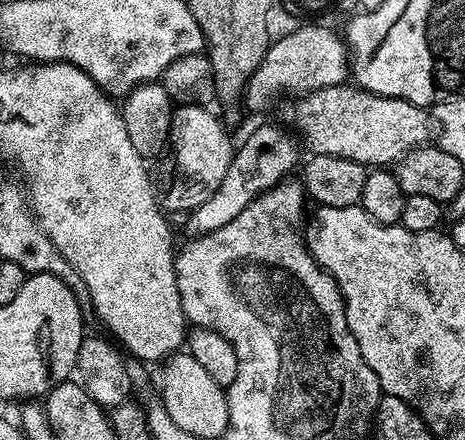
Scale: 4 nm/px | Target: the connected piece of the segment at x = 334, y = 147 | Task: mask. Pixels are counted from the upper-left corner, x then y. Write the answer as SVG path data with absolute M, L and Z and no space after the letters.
M351 82L310 92L308 96L298 97L294 104L295 109L291 112L291 120L295 123L296 128L294 131L305 148L305 143L307 143L306 151L316 156L329 154L337 158L349 158L353 162L368 166L391 166L413 149L424 147L430 141L427 139L430 136L432 139L433 136L433 124L424 109L404 100L367 92Z

